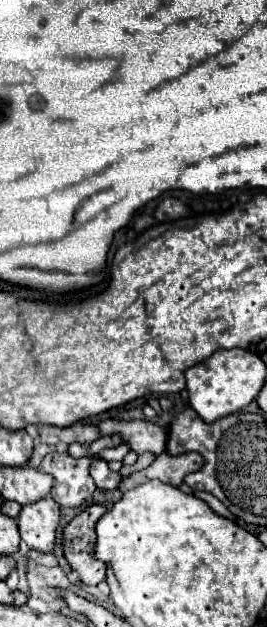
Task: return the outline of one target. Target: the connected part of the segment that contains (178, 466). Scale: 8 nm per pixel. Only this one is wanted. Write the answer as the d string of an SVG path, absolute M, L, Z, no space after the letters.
M161 452L149 468L123 478L119 484L119 490L127 492L139 484L145 484L151 478L161 478L167 484L179 486L183 484L183 478L189 472L197 472L201 466L203 466L203 456L197 452L187 452L181 456L169 456L167 452Z

